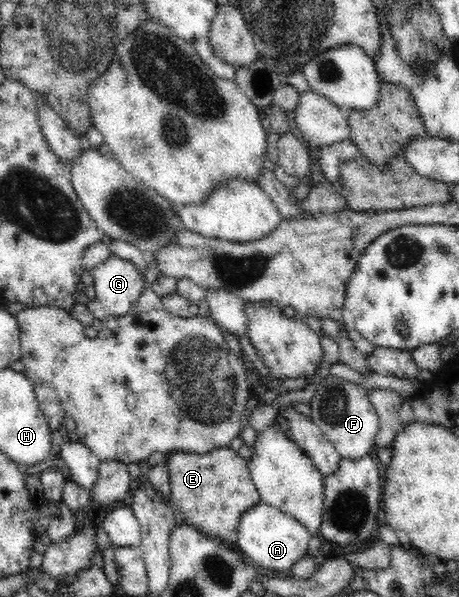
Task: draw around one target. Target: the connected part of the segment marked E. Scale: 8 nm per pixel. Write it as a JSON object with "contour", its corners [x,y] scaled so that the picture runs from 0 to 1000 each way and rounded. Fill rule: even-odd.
{"contour":[[[497,747],[468,750],[453,760],[364,759],[362,781],[370,799],[368,831],[394,874],[427,884],[444,898],[477,903],[512,918],[519,873],[566,839],[536,771]]]}

